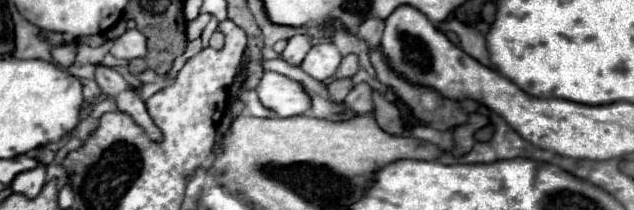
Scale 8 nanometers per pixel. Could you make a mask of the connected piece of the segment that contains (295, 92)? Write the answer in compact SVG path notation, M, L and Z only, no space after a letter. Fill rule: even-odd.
M266 71L256 91L262 105L276 111L278 117L294 117L310 111L310 99L304 87L286 75Z

